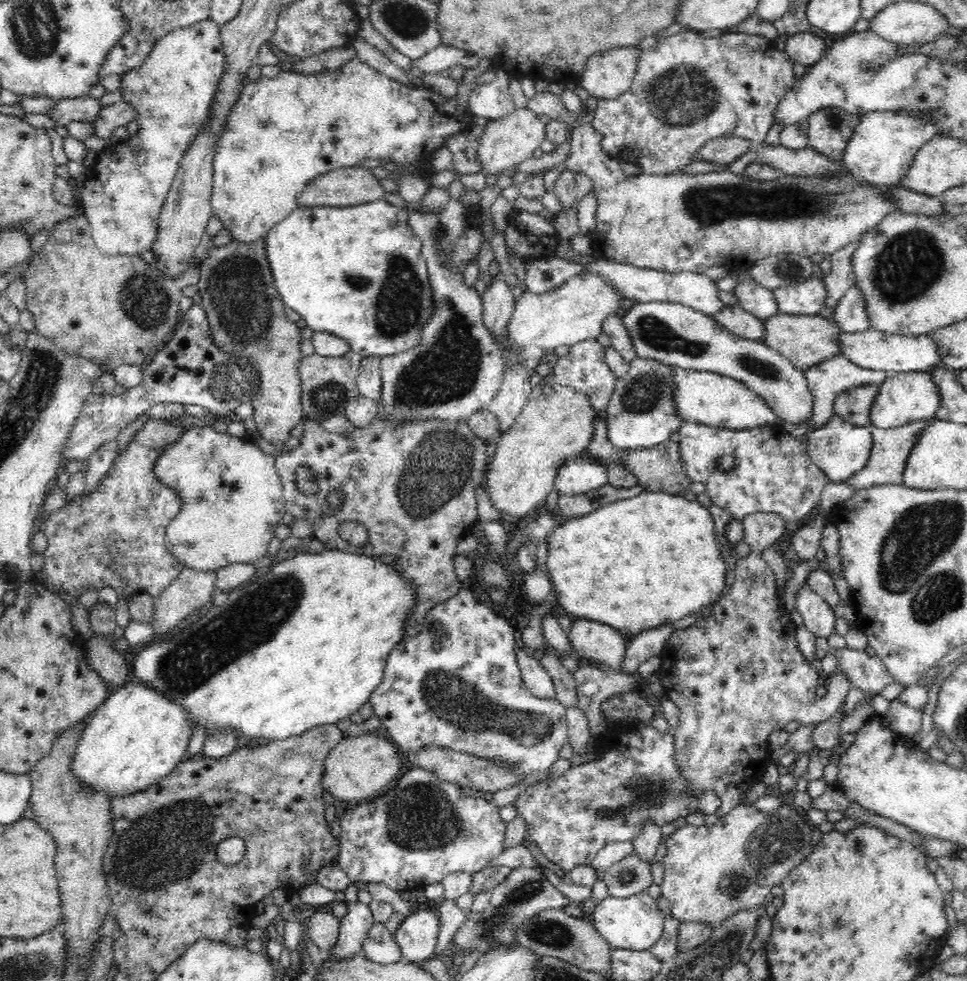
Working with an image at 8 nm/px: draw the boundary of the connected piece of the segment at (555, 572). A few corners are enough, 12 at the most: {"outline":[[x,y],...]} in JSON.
{"outline":[[662,491],[547,537],[552,601],[627,640],[714,606],[727,549]]}

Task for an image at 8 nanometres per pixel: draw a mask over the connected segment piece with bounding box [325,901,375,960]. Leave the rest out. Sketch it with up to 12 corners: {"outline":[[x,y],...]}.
{"outline":[[348,903],[336,944],[325,953],[346,960],[362,952],[375,924],[369,905]]}

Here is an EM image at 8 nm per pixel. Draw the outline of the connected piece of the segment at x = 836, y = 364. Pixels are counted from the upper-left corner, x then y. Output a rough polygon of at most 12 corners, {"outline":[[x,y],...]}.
{"outline":[[841,354],[811,366],[812,428],[835,413],[838,394],[880,385],[889,374],[858,366]]}

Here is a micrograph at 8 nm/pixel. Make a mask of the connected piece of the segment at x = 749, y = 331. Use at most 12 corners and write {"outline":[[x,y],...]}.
{"outline":[[741,306],[711,317],[740,338],[763,340],[762,319]]}

